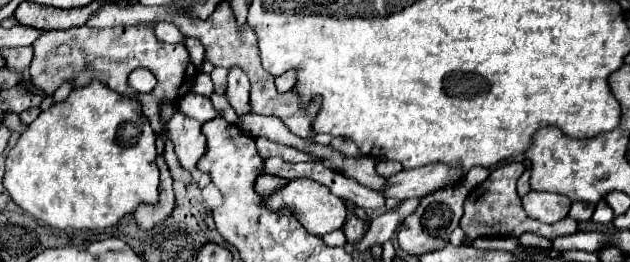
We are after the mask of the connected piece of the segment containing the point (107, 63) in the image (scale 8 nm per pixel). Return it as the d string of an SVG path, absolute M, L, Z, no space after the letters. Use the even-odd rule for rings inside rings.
M81 25L81 27L71 27L65 31L45 31L33 43L33 61L31 61L29 73L31 73L33 83L37 87L41 87L47 95L53 95L53 91L63 81L69 81L69 79L73 79L73 85L77 85L77 87L87 85L89 81L97 79L121 95L137 97L141 103L141 113L149 119L149 123L153 125L153 131L165 139L163 155L165 155L165 161L169 165L171 177L177 181L183 181L183 183L191 181L191 173L185 171L179 165L179 161L175 159L171 141L165 135L165 127L159 123L161 101L173 103L175 99L181 99L183 95L187 95L191 91L193 79L197 75L197 69L191 63L187 49L183 45L175 47L175 45L167 45L167 43L159 41L155 37L151 25L109 27L109 29L93 29L87 25ZM137 67L149 69L155 75L157 85L151 93L143 95L143 93L137 93L135 89L129 87L129 83L127 83L129 73Z

